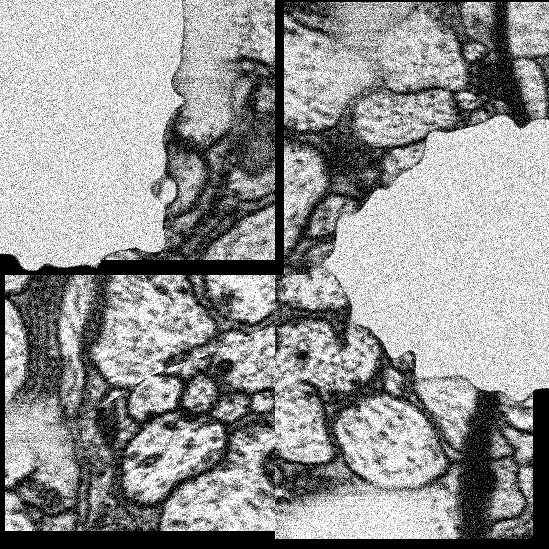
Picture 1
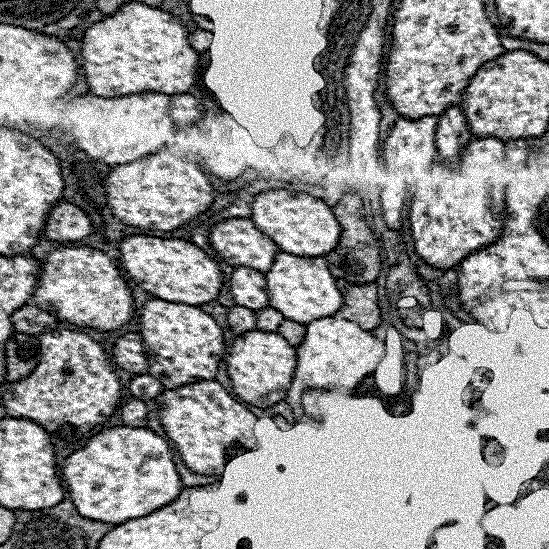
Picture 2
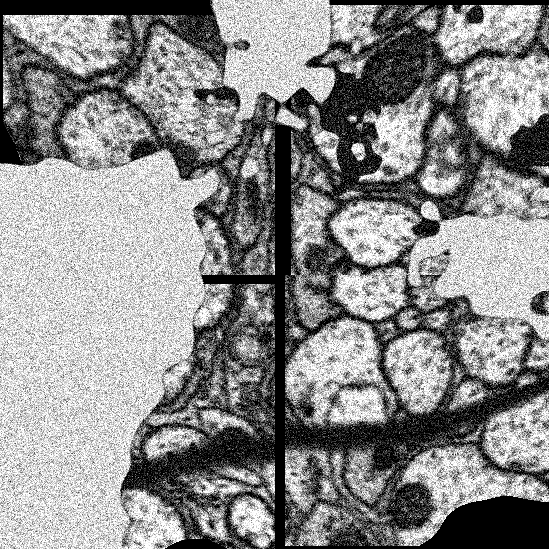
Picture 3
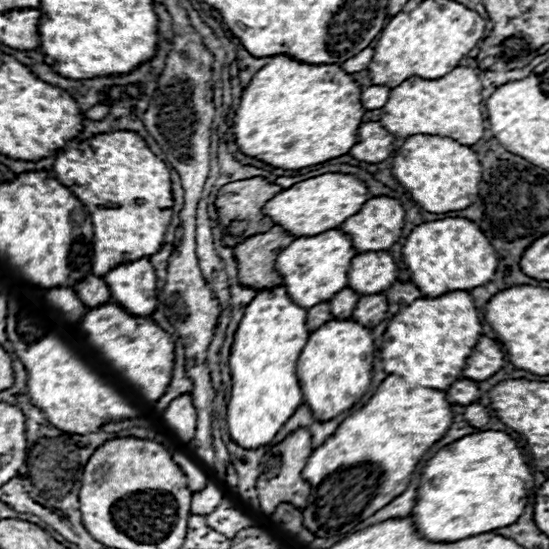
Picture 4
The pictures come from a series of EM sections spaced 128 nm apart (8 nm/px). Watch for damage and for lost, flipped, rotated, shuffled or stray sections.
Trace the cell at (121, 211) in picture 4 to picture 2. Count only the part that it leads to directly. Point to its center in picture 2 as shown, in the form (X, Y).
(442, 37)

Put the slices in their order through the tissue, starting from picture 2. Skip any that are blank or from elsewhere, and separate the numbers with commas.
2, 1, 3, 4

